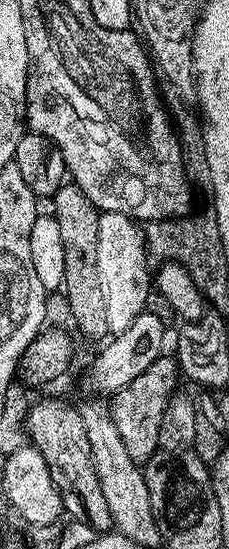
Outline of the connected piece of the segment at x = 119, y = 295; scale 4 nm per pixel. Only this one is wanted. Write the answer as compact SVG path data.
M104 211L97 221L97 273L101 273L101 290L105 292L105 314L109 332L129 329L142 311L148 310L147 294L153 291L153 275L147 272L149 252L140 224L121 213Z

